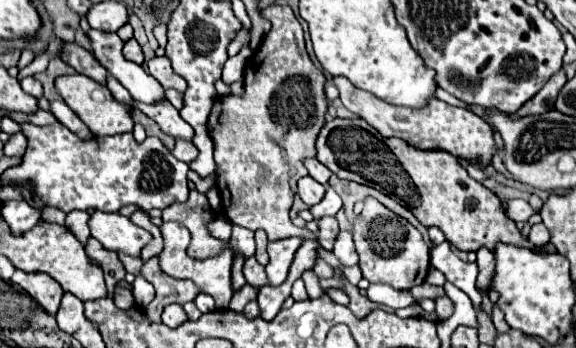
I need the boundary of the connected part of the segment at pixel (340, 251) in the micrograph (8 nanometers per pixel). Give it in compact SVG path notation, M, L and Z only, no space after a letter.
M340 232L336 242L334 242L334 250L336 258L340 260L342 266L356 266L358 264L358 254L354 248L354 240L350 232Z

